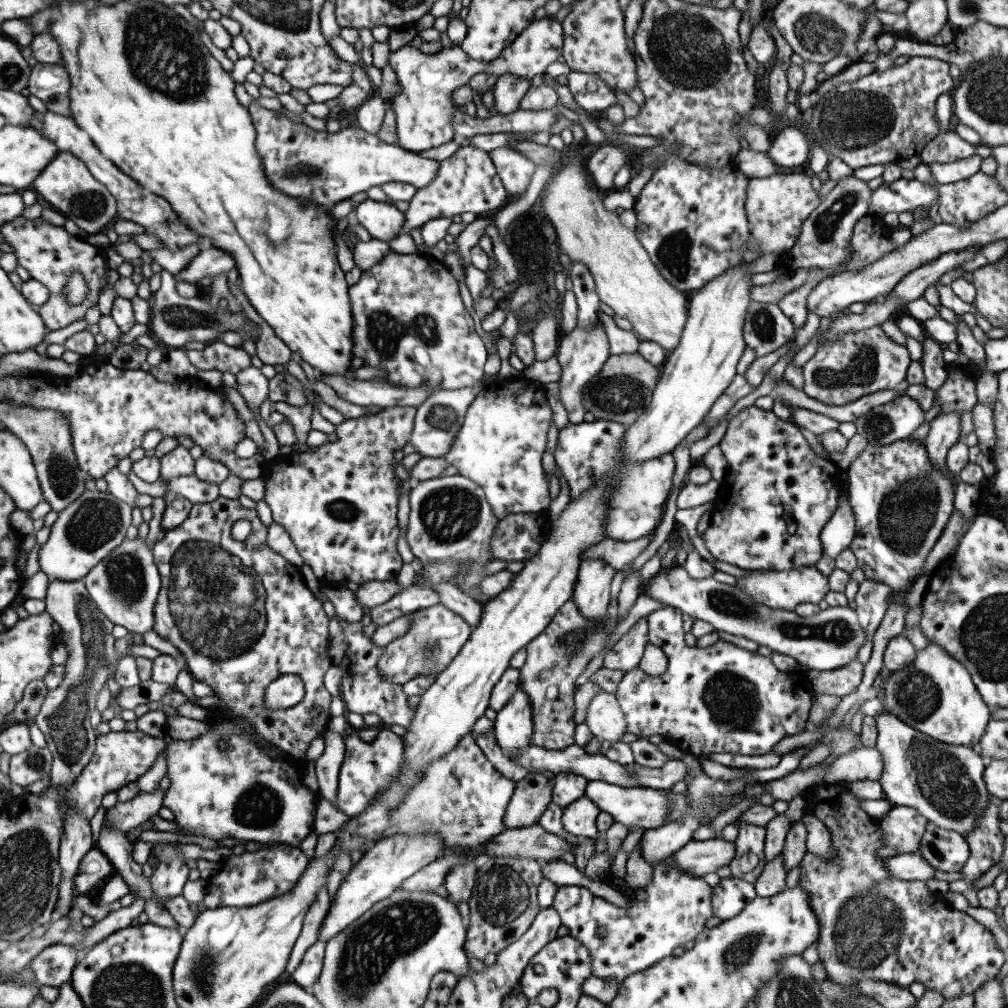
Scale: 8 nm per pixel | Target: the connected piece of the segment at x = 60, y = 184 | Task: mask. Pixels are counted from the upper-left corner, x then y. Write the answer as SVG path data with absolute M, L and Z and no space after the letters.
M57 150L55 158L45 165L32 185L45 206L56 210L88 234L106 230L117 218L116 203L107 187L97 182L87 170L85 163L69 152Z

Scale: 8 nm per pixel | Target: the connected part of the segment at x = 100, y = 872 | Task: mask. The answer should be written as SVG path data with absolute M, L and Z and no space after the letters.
M96 847L91 848L79 861L77 872L72 876L72 886L79 895L86 894L93 884L112 872L107 857Z

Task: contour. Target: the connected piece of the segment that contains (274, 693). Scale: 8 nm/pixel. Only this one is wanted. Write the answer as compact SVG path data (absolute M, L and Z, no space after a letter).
M285 674L272 681L263 692L264 707L271 710L291 709L304 696L304 687L296 675Z

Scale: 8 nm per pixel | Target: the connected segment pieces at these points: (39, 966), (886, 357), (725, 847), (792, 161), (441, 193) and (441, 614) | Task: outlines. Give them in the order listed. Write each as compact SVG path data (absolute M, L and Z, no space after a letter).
M55 943L34 955L27 966L33 971L37 984L59 988L70 980L80 955L71 945Z
M879 326L845 332L836 336L835 341L827 341L818 346L815 354L801 366L803 376L802 391L813 400L818 400L827 406L837 406L853 402L866 394L892 389L905 380L905 370L909 366L909 355L904 346L895 344L883 333Z
M722 838L691 839L669 856L669 862L687 875L702 877L717 867L728 866L734 857L734 844Z
M790 126L779 131L766 153L775 165L791 168L809 160L810 150L809 136L797 126Z
M470 145L463 146L439 163L432 182L417 189L408 201L407 210L403 213L404 223L398 235L407 234L412 228L419 228L428 220L451 218L464 212L481 216L497 212L505 206L508 195L497 176L490 156L484 150Z
M437 604L415 611L407 632L383 647L376 662L376 671L387 681L402 687L419 675L441 672L453 660L470 635L470 627L459 615Z

